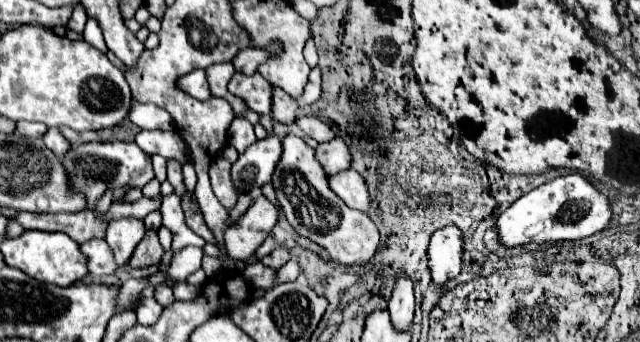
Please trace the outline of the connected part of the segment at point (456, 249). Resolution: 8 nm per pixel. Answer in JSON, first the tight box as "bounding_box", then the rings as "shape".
{"bounding_box":[428,224,464,284],"shape":[[[450,224],[432,234],[428,248],[428,266],[432,270],[434,284],[446,284],[456,278],[462,268],[464,236],[458,226]]]}

